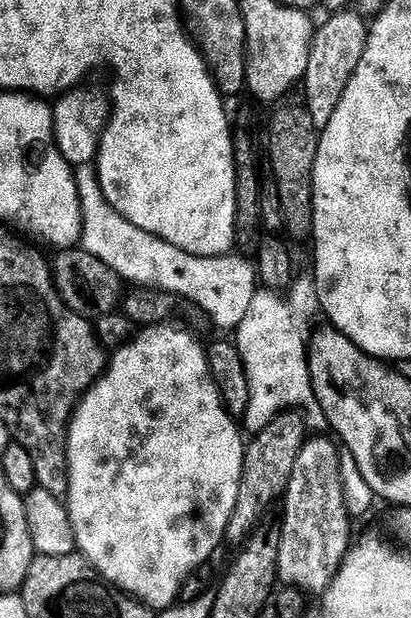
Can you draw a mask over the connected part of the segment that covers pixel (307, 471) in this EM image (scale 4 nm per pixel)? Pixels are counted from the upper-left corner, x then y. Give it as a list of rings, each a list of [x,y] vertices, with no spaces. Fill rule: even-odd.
[[[310,437],[303,450],[299,452],[299,460],[295,460],[295,472],[291,472],[291,480],[283,495],[285,511],[282,512],[279,523],[281,535],[277,577],[286,587],[304,590],[314,596],[320,595],[333,582],[334,576],[341,569],[345,555],[351,549],[351,541],[349,542],[351,517],[340,482],[339,446],[332,437],[329,438]]]

